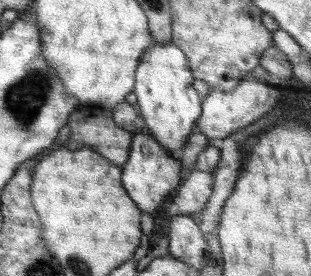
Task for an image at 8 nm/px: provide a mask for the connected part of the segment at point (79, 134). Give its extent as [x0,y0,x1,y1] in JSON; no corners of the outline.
[65,104,133,168]

